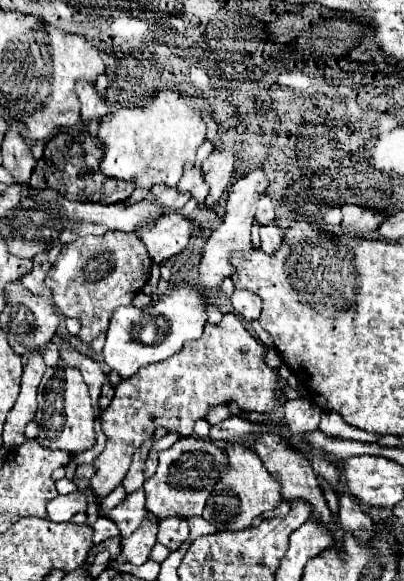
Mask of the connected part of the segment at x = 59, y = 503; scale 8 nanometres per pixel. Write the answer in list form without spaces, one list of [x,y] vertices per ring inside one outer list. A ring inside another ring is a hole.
[[[90,487],[76,489],[74,493],[68,493],[68,495],[58,495],[56,499],[52,499],[52,503],[48,503],[48,519],[54,523],[70,521],[74,513],[88,509],[90,499],[96,499]]]

